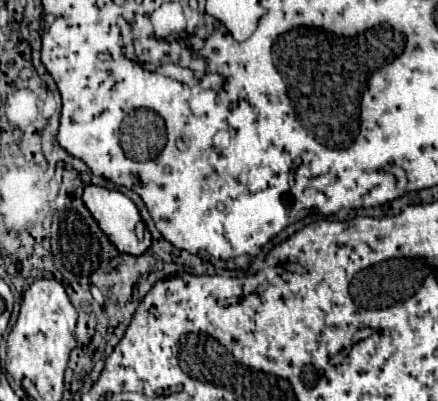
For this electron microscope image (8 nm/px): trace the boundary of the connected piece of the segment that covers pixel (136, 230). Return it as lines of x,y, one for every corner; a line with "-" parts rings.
88,185
84,189
84,205
88,207
88,211
92,213
92,217
96,219
98,227
106,233
106,237
110,239
110,243
120,253
142,255
142,253
146,253
150,249
152,235
150,235
150,231
146,227
142,227
142,217
138,213
138,207
124,193
112,191
112,189
104,189
104,187
96,187
96,185

